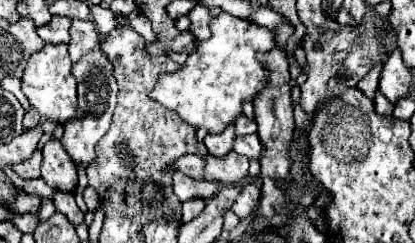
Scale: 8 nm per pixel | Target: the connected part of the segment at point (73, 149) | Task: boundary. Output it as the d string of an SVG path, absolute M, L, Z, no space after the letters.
M100 46L94 54L90 54L90 58L82 58L82 62L78 62L78 66L74 68L74 76L78 80L78 102L82 106L84 116L78 120L70 120L64 124L64 136L62 136L62 146L64 150L70 154L72 162L76 166L88 166L90 162L96 160L96 152L94 146L96 142L108 132L110 128L110 120L112 120L112 112L116 106L116 80L112 76L110 70L110 62L106 62L106 58L102 58Z

